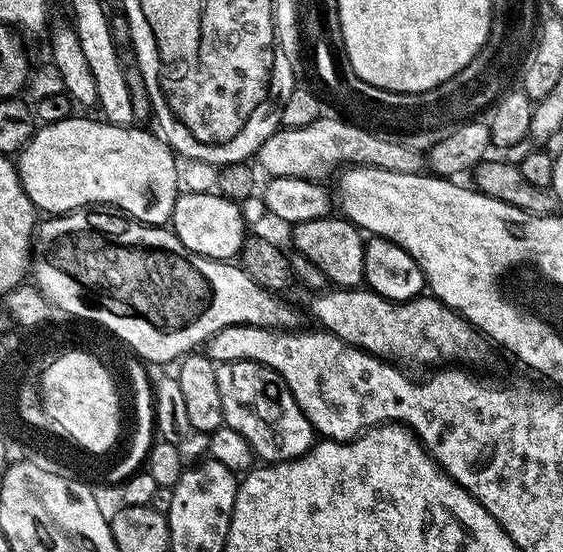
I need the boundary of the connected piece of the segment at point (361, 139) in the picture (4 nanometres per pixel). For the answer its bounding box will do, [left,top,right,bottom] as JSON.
[256,117,424,181]

